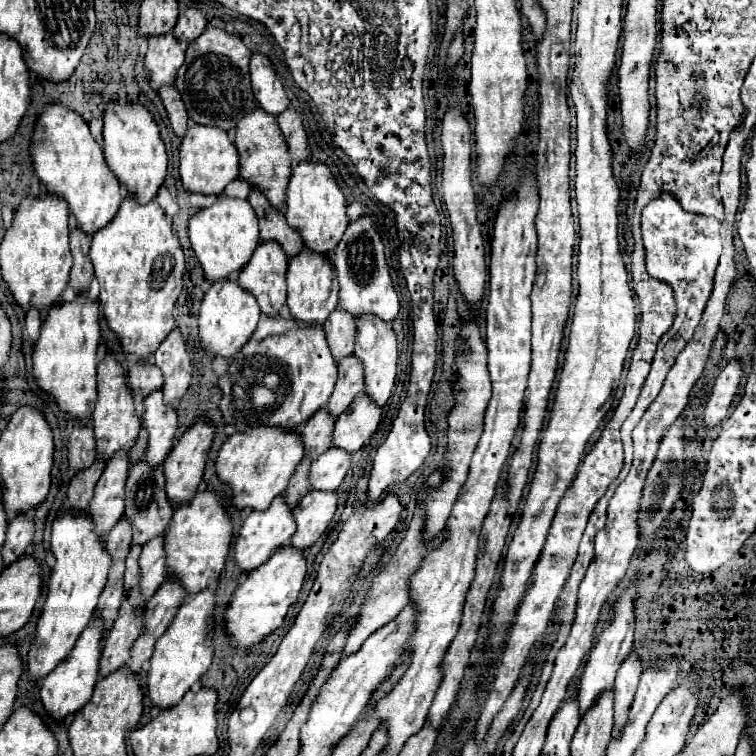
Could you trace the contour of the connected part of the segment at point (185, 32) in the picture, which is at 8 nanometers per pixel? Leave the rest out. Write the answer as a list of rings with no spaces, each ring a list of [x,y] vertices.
[[[187,7],[179,13],[179,19],[177,19],[177,25],[173,29],[173,35],[183,41],[183,43],[189,43],[193,41],[195,37],[199,37],[207,27],[207,17],[195,9],[195,7]]]

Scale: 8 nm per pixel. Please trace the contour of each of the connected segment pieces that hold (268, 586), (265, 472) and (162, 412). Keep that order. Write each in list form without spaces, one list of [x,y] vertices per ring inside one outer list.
[[[277,547],[263,565],[247,573],[245,581],[233,593],[229,607],[225,611],[227,633],[237,641],[237,647],[247,649],[259,643],[263,637],[273,633],[285,619],[287,609],[297,601],[299,591],[305,581],[305,555],[303,549]]]
[[[255,425],[245,433],[235,433],[225,439],[217,455],[217,475],[231,489],[231,503],[239,509],[267,509],[271,501],[281,495],[303,459],[303,439],[297,429]]]
[[[155,389],[143,401],[143,425],[149,433],[145,459],[151,465],[159,465],[171,451],[177,431],[177,411],[163,401],[163,389]]]

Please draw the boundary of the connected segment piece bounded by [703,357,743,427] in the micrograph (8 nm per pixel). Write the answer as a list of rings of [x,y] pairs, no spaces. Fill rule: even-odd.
[[[735,357],[735,359],[731,359],[727,363],[727,367],[715,379],[713,391],[711,391],[709,399],[707,399],[705,413],[703,413],[703,419],[705,419],[707,427],[715,427],[723,419],[727,419],[727,413],[729,413],[731,401],[733,401],[733,397],[737,393],[741,377],[743,377],[743,359]]]

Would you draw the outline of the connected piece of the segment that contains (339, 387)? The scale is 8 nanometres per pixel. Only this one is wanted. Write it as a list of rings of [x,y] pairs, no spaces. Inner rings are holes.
[[[353,353],[345,355],[343,359],[339,359],[339,379],[327,403],[331,415],[339,417],[349,407],[351,399],[355,399],[355,395],[359,395],[363,389],[365,389],[365,379],[363,379],[361,359],[355,357]]]

